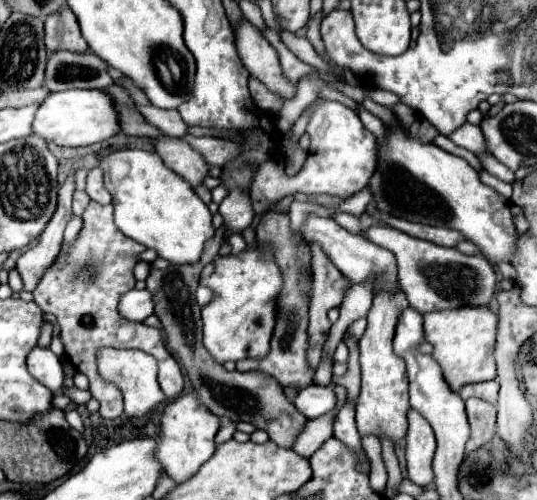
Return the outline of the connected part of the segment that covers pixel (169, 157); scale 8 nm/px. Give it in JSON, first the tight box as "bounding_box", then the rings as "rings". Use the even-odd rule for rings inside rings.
{"bounding_box":[152,137,208,187],"rings":[[[156,137],[152,143],[168,169],[184,177],[192,187],[202,185],[202,179],[208,175],[208,165],[198,151],[194,151],[186,141],[174,137]]]}

